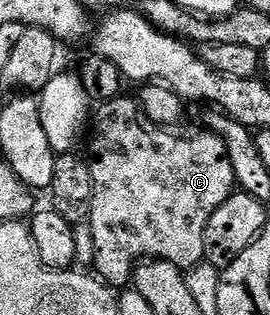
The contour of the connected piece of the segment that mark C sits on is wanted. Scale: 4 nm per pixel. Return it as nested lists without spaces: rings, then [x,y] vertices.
[[[118,96],[100,103],[96,107],[95,117],[91,122],[91,134],[93,130],[93,158],[89,162],[89,167],[93,173],[93,199],[91,200],[91,212],[87,221],[94,232],[95,240],[95,258],[93,266],[99,275],[100,281],[108,284],[110,287],[125,288],[130,285],[134,270],[137,269],[142,260],[152,260],[162,258],[165,262],[175,264],[182,272],[189,272],[194,267],[205,262],[205,249],[203,248],[203,232],[207,232],[207,220],[211,220],[211,215],[215,213],[215,208],[223,204],[235,192],[237,186],[236,173],[232,170],[231,160],[228,156],[228,148],[224,140],[219,135],[210,132],[203,134],[193,134],[190,138],[180,138],[177,134],[172,134],[172,129],[159,125],[155,120],[151,120],[141,109],[141,103],[136,97],[125,98]]]

